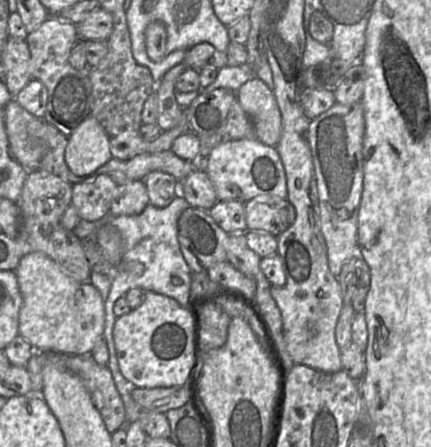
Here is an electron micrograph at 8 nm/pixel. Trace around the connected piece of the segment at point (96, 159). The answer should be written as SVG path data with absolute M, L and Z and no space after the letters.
M88 115L68 137L64 157L77 176L93 174L112 158L109 137L93 116Z

